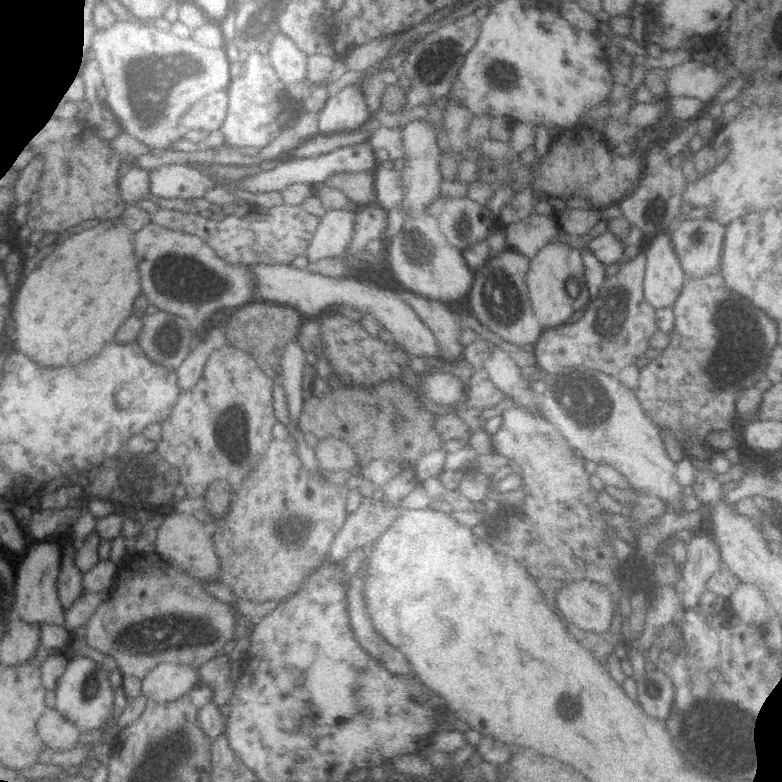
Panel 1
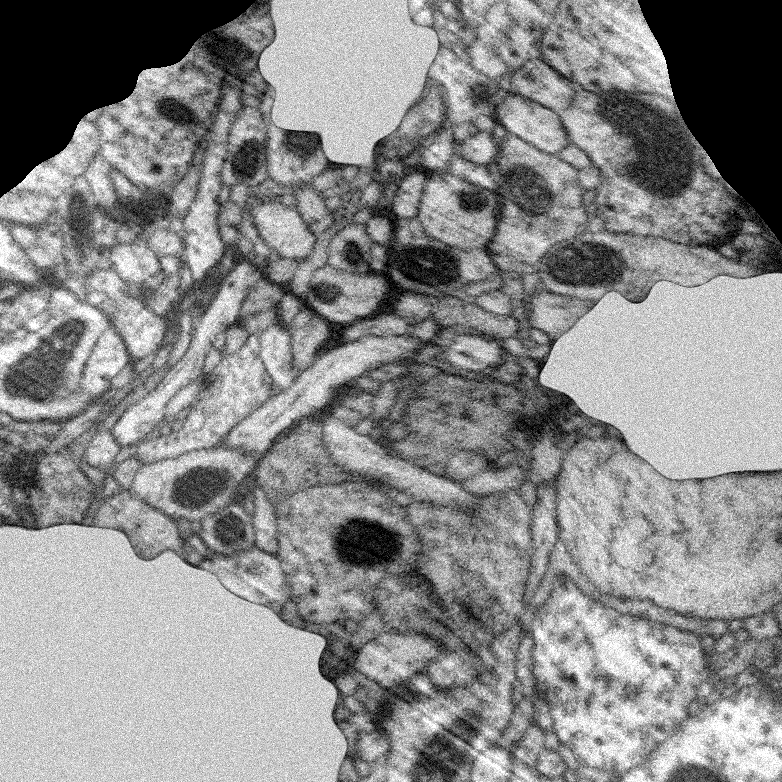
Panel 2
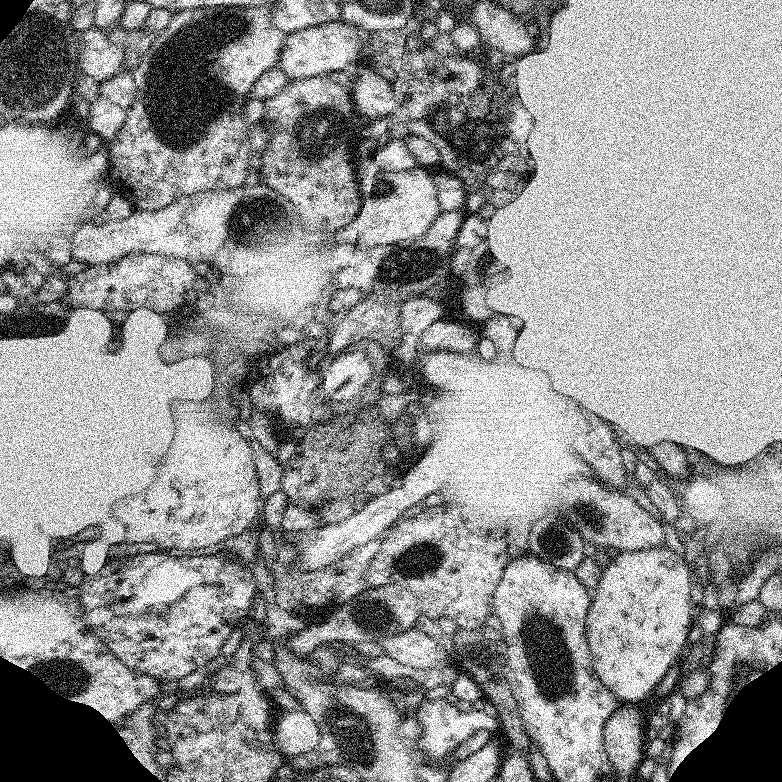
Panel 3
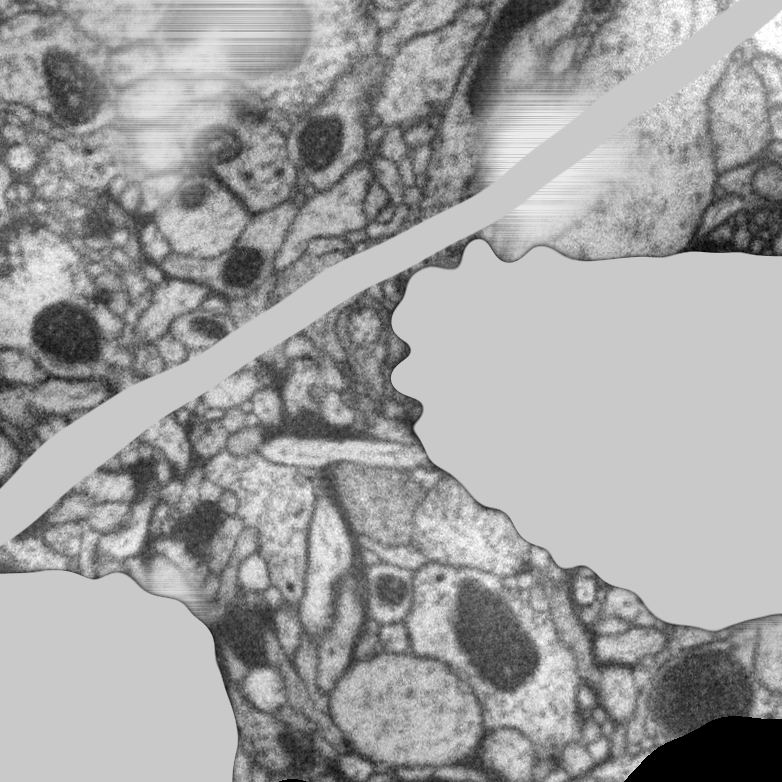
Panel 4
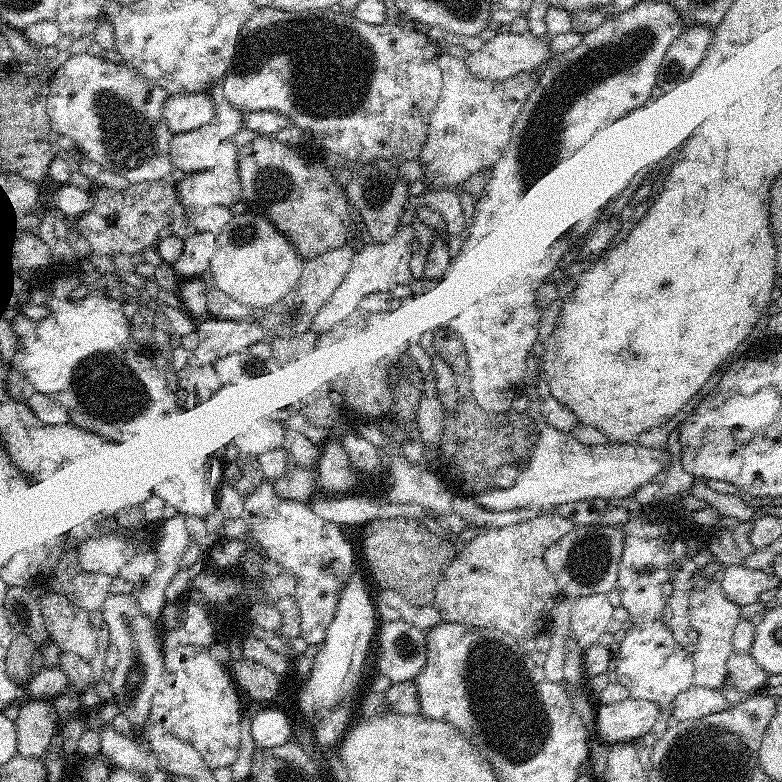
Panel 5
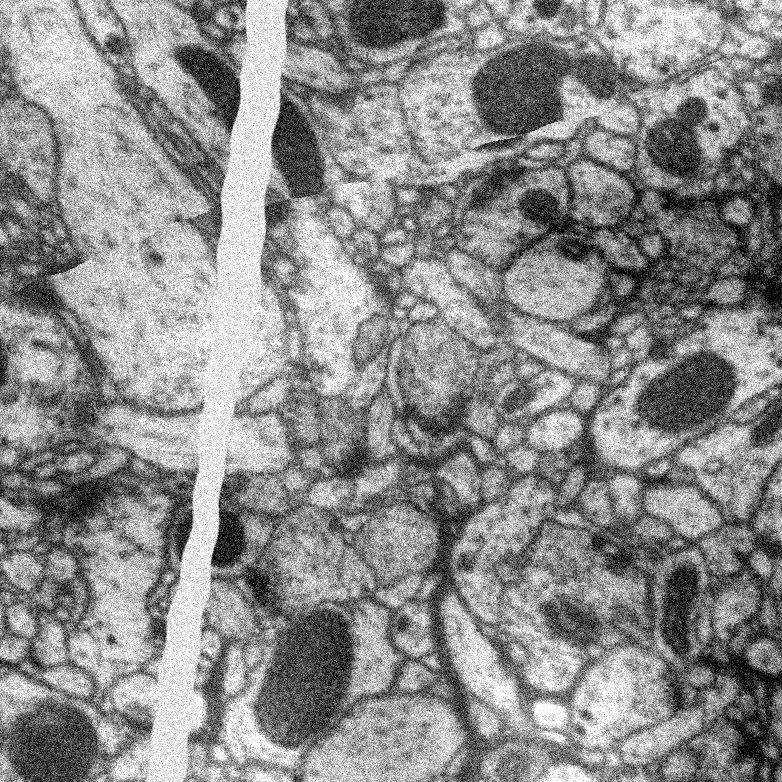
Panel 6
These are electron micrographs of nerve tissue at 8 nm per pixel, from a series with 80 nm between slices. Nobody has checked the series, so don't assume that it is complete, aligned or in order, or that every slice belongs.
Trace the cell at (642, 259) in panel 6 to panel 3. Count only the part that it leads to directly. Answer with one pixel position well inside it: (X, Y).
(394, 158)

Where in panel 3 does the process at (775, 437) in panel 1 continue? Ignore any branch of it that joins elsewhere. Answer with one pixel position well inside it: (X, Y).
(107, 119)

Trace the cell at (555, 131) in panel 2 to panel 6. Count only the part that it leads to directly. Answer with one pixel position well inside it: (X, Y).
(613, 151)

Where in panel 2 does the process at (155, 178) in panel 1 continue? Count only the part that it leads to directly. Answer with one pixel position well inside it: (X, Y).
(138, 420)

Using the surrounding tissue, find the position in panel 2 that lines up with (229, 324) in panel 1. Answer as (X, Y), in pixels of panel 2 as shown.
(271, 483)

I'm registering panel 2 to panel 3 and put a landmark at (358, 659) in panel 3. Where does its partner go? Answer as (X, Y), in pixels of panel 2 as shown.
(435, 678)

